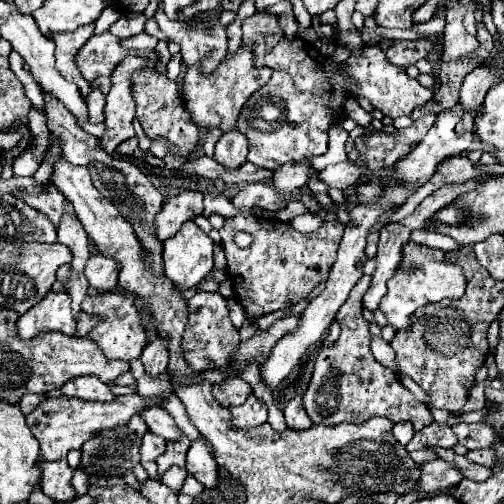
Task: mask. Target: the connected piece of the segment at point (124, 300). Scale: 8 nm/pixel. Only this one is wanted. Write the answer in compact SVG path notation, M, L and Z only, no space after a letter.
M121 290L116 291L99 293L96 297L87 295L82 308L85 313L94 314L100 319L99 324L89 332L89 338L97 342L97 346L103 350L107 358L129 362L141 356L141 350L147 344L147 336L143 330L141 316L139 316L139 306L133 302L135 298Z

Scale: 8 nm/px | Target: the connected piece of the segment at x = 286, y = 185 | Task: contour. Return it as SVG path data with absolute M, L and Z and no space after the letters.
M299 160L295 164L285 164L273 174L273 184L279 192L291 194L297 188L305 186L305 180L309 180L311 166L307 160Z

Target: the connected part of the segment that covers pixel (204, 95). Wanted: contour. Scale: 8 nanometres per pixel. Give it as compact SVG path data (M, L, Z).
M241 46L237 54L227 56L223 64L213 74L199 72L197 66L189 68L183 78L183 108L189 112L191 122L199 128L205 128L207 132L211 128L219 128L223 134L231 132L237 124L237 118L241 114L241 108L249 100L249 96L267 84L271 76L269 68L255 70L253 64L253 46Z

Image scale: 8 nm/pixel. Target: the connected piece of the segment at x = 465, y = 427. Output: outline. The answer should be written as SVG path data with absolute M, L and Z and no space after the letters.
M461 422L453 426L453 432L459 444L467 448L491 448L495 438L495 430L491 430L491 424L483 424L483 422L473 422L473 424Z

